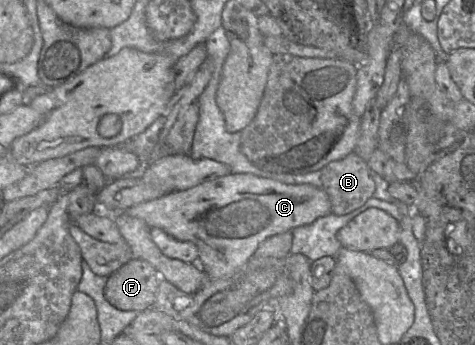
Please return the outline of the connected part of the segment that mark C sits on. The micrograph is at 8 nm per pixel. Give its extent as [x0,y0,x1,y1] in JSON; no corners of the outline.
[125,173,331,279]

